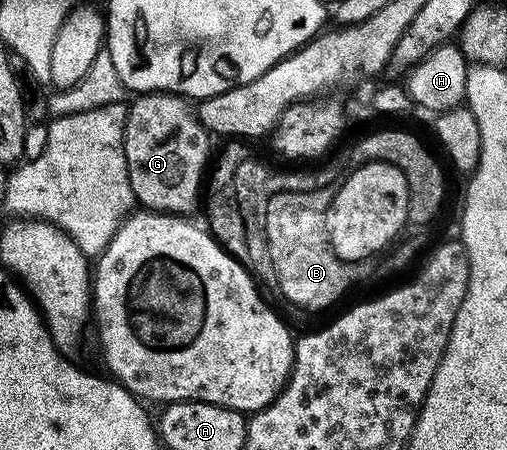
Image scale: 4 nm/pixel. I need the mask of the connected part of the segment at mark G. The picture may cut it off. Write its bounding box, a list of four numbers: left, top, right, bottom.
[122,92,211,215]

